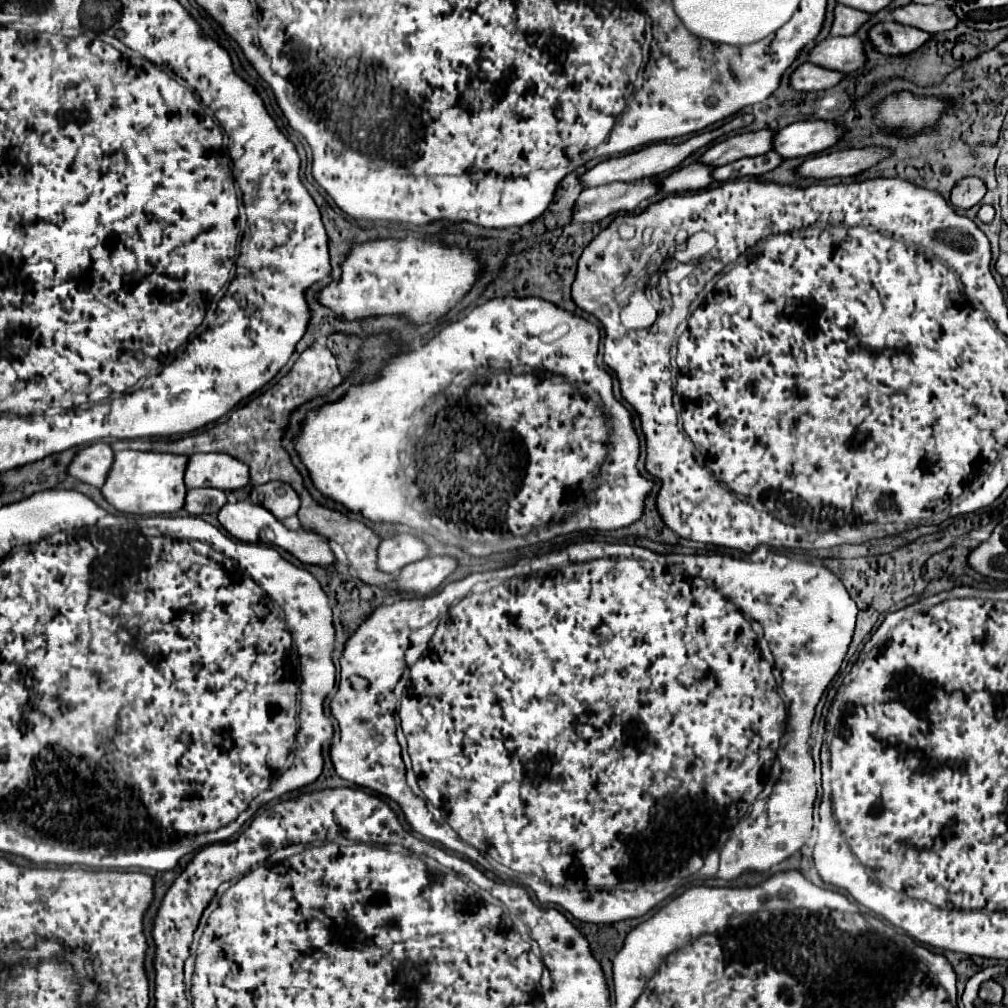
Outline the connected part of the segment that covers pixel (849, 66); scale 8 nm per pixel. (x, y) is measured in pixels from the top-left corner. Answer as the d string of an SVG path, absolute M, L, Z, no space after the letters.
M845 36L845 38L825 38L809 52L807 62L829 68L835 72L853 72L859 70L865 64L865 52L863 42L857 36Z

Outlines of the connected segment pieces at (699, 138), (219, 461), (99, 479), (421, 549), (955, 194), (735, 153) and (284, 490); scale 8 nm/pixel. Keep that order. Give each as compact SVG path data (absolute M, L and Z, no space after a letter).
M737 114L735 118L731 118L729 122L725 122L723 126L715 128L715 130L709 130L709 132L703 132L703 134L697 134L697 136L691 136L689 140L685 142L679 142L679 144L671 144L671 142L657 142L657 144L649 144L649 146L643 146L641 150L637 152L631 152L631 154L623 154L623 156L617 156L617 158L607 158L603 162L599 162L597 166L589 168L587 172L583 172L579 176L579 182L583 188L595 188L595 186L603 186L603 184L613 184L613 182L635 182L635 180L641 180L641 178L653 178L653 176L663 176L665 172L677 168L689 154L693 154L695 150L707 146L709 142L713 142L715 138L723 136L723 134L729 134L733 130L741 130L745 126L749 126L753 122L753 116L751 114Z
M191 454L185 468L187 484L217 484L219 490L231 492L249 484L249 470L227 454Z
M105 442L91 444L75 454L69 464L69 476L101 488L105 484L105 474L113 464L113 450Z
M399 534L393 538L385 538L377 548L377 568L387 574L397 574L403 566L417 562L419 558L427 556L427 546L411 536Z
M963 178L951 190L951 204L955 208L971 208L985 196L985 184L979 178Z
M757 130L757 132L743 132L737 136L731 136L715 146L711 146L699 162L705 166L725 166L739 158L747 156L759 156L771 150L769 142L773 140L773 130Z
M267 482L261 486L253 486L249 498L253 504L267 508L277 520L297 514L297 506L299 506L297 494L291 490L289 484L283 482Z

